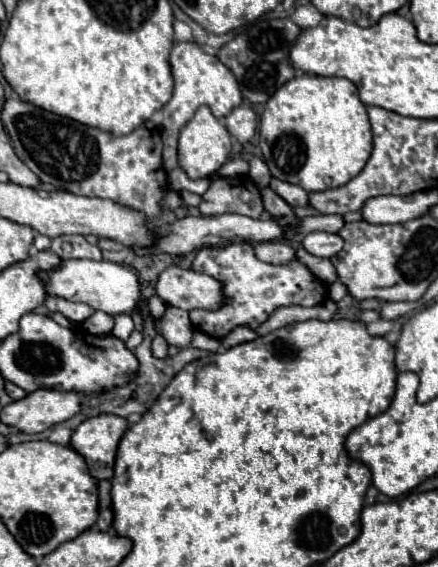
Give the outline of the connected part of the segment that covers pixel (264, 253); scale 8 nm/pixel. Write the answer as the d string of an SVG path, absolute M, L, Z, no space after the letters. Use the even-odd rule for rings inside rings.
M282 239L278 241L266 241L266 243L256 243L254 253L260 261L272 263L272 265L284 265L294 259L294 247Z

